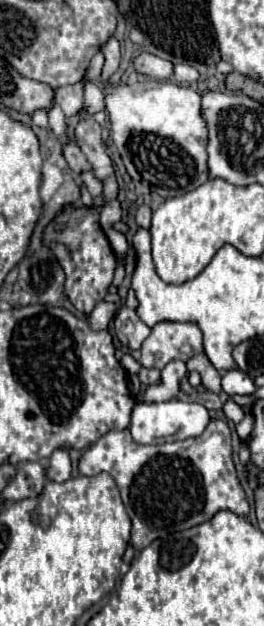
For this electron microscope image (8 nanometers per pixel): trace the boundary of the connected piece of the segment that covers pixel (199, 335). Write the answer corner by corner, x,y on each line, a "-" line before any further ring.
159,322
141,346
139,362
145,368
163,368
171,360
189,360
203,352
203,332
197,324

